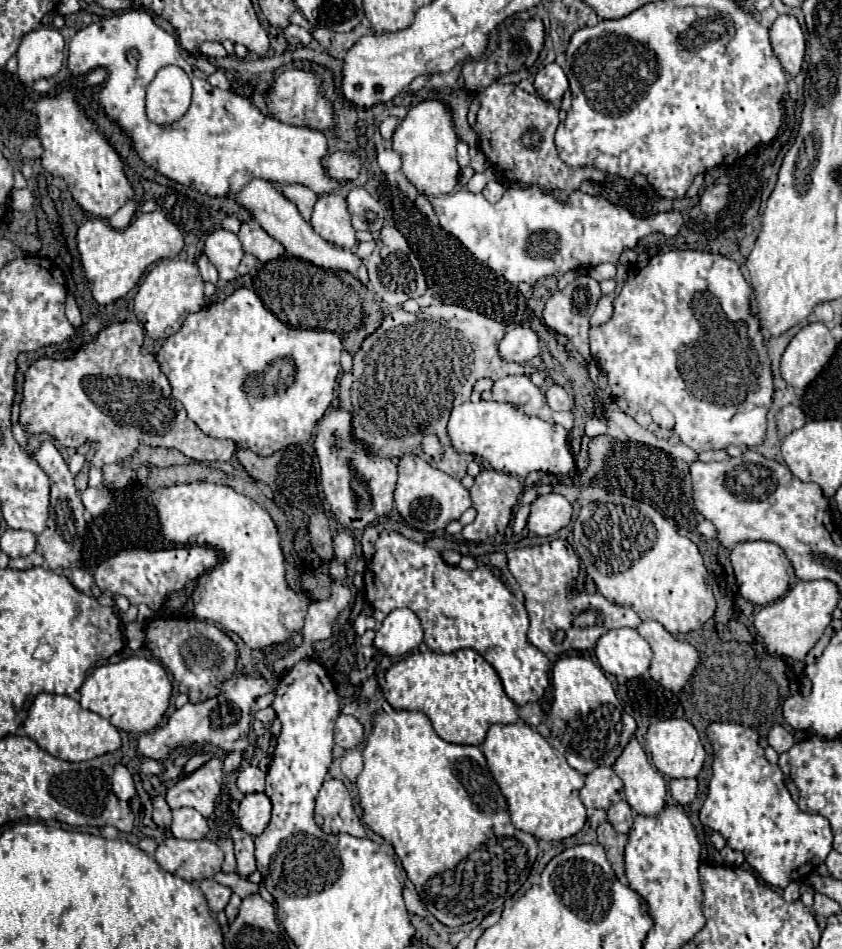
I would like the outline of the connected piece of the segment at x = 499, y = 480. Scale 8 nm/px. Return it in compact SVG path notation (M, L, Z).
M482 470L474 478L474 486L470 488L470 496L472 496L472 502L476 506L478 514L472 524L464 526L462 536L466 540L484 540L492 534L502 534L512 518L512 512L514 512L514 506L516 506L520 494L522 494L522 484L518 482L516 476L510 476L510 474L504 474L498 470Z

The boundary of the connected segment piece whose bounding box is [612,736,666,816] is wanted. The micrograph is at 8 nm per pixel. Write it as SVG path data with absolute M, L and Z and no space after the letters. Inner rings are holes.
M630 738L626 750L618 756L612 770L622 778L626 802L636 814L656 816L666 802L666 784L662 774L650 766L648 756L638 742L638 738Z

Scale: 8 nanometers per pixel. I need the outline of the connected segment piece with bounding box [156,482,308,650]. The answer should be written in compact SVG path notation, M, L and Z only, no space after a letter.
M192 482L192 484L176 484L162 488L160 498L156 502L162 534L166 542L176 546L210 546L214 548L222 560L208 570L206 576L200 576L196 588L192 592L194 600L194 616L200 620L212 620L216 626L238 634L248 648L260 650L276 642L284 642L294 632L300 632L302 620L308 610L308 596L296 594L286 588L284 582L284 556L280 548L278 530L270 518L270 514L260 508L252 498L234 492L230 486L218 486L210 482Z

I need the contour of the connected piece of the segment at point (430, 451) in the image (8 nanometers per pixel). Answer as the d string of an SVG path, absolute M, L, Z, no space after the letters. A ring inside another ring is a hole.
M426 434L426 438L422 438L422 450L428 456L432 456L436 462L438 462L438 458L442 458L442 444L436 434Z

